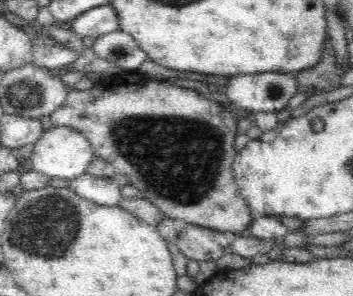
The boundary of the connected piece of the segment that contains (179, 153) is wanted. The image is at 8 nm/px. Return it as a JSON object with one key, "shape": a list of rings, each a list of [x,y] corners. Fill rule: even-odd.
{"shape":[[[113,70],[88,90],[68,88],[64,102],[52,114],[40,116],[47,131],[68,126],[80,131],[89,140],[95,157],[106,160],[118,175],[128,177],[128,184],[138,188],[142,198],[154,204],[170,220],[179,224],[208,227],[220,232],[243,232],[252,222],[247,203],[239,196],[234,179],[235,139],[237,124],[242,118],[253,118],[251,111],[236,112],[228,103],[212,101],[196,90],[174,86],[170,82],[144,78],[136,71]]]}

